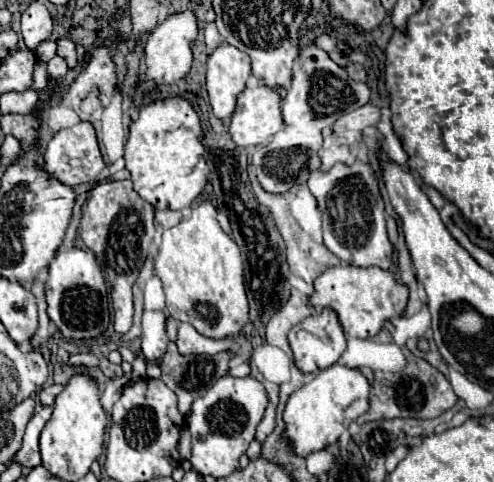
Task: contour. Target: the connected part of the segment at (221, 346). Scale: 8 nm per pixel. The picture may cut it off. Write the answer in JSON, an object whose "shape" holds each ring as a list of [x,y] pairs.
{"shape":[[[180,323],[176,345],[182,355],[214,355],[220,351],[230,349],[234,343],[234,337],[226,337],[226,339],[210,339],[200,335],[190,323]]]}

